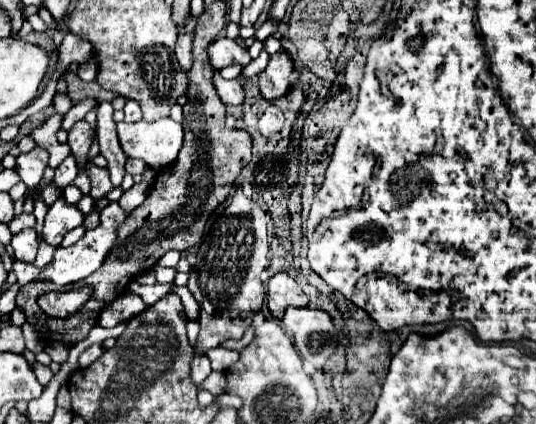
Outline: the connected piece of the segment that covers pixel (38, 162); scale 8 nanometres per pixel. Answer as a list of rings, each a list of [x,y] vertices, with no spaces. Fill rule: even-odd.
[[[39,145],[35,149],[31,149],[29,153],[23,153],[17,157],[17,173],[29,189],[39,185],[43,171],[47,169],[47,161],[49,161],[49,153],[45,149],[41,149]]]

